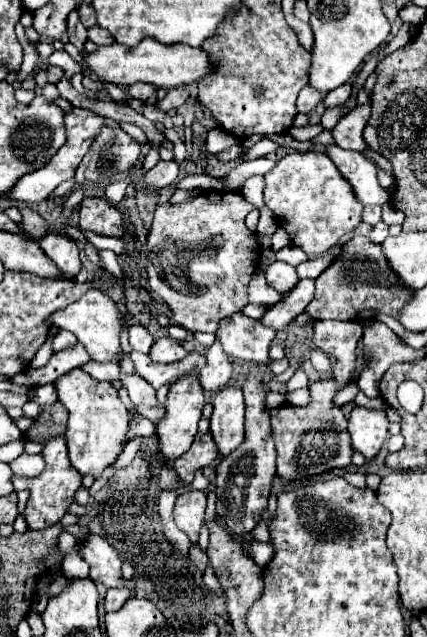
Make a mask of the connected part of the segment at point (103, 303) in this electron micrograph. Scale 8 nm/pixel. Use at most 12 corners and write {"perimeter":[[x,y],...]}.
{"perimeter":[[97,289],[51,313],[93,361],[117,361],[115,301]]}

